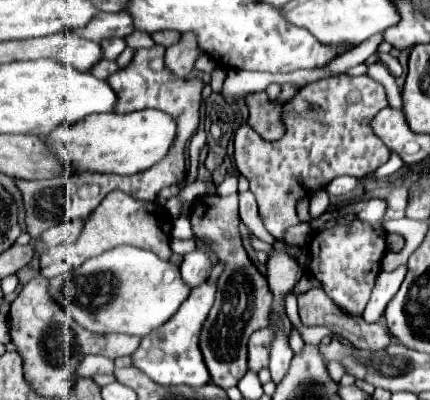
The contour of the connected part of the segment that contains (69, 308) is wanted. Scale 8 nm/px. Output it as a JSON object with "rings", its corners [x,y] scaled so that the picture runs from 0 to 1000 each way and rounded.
{"rings":[[[279,615],[242,630],[242,640],[200,650],[186,670],[121,695],[116,730],[121,745],[209,830],[340,840],[414,780],[447,720],[428,710],[419,670],[405,655],[372,650],[349,625]]]}

